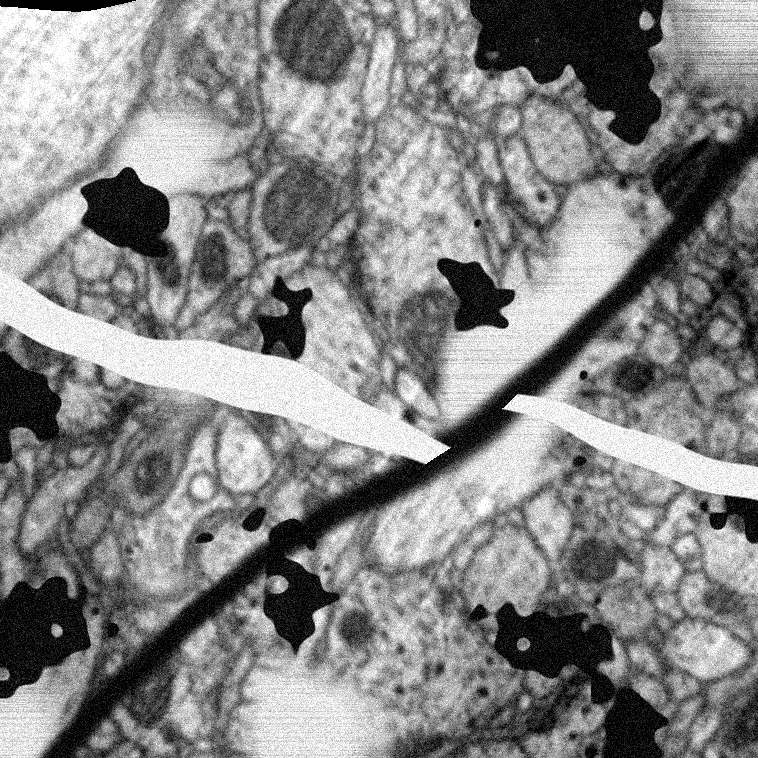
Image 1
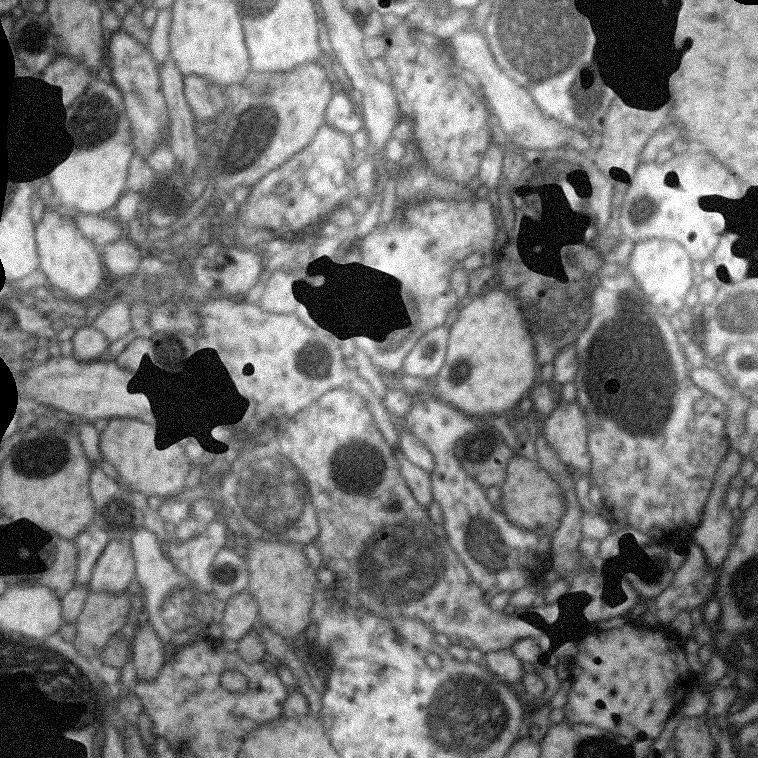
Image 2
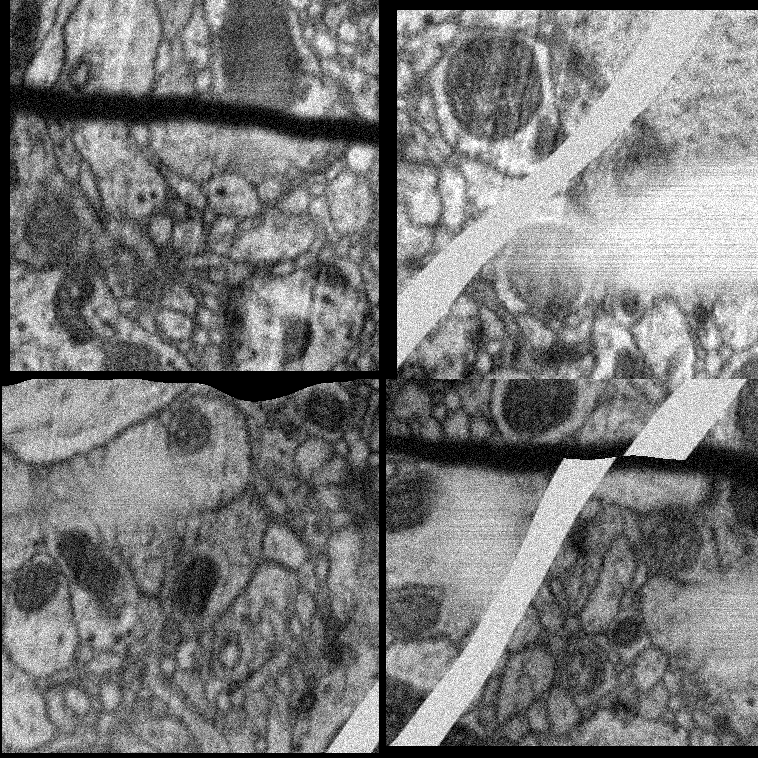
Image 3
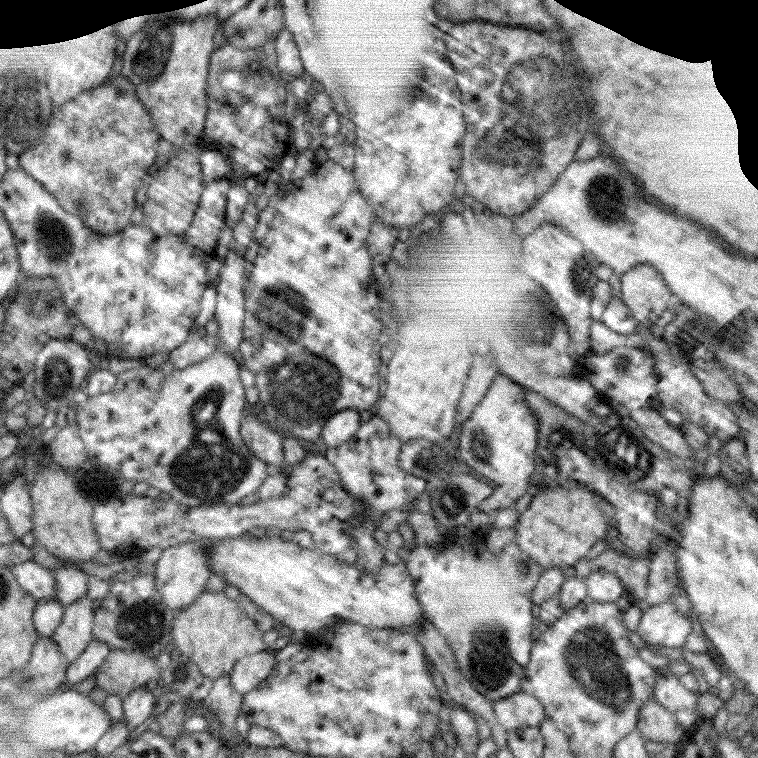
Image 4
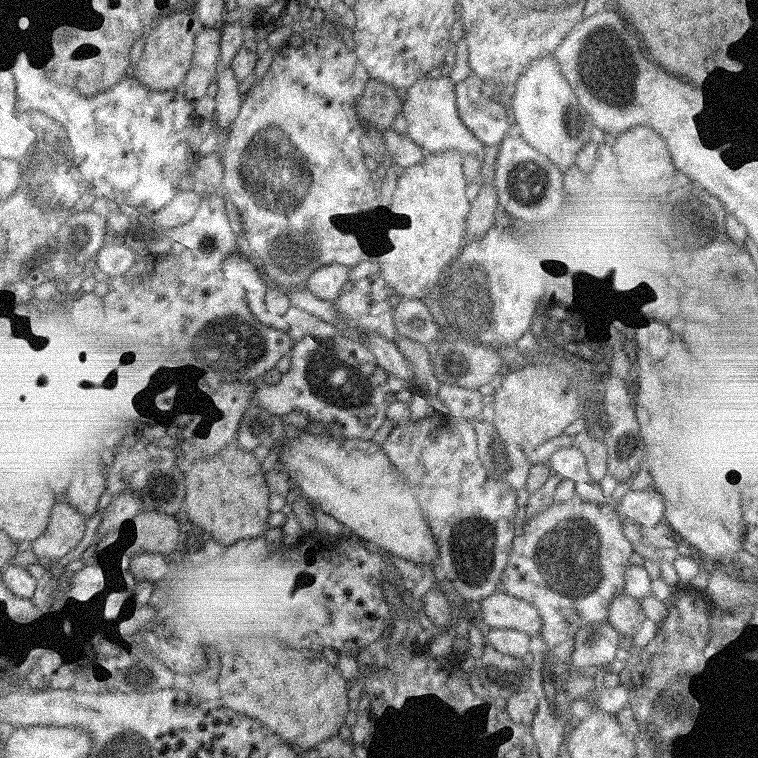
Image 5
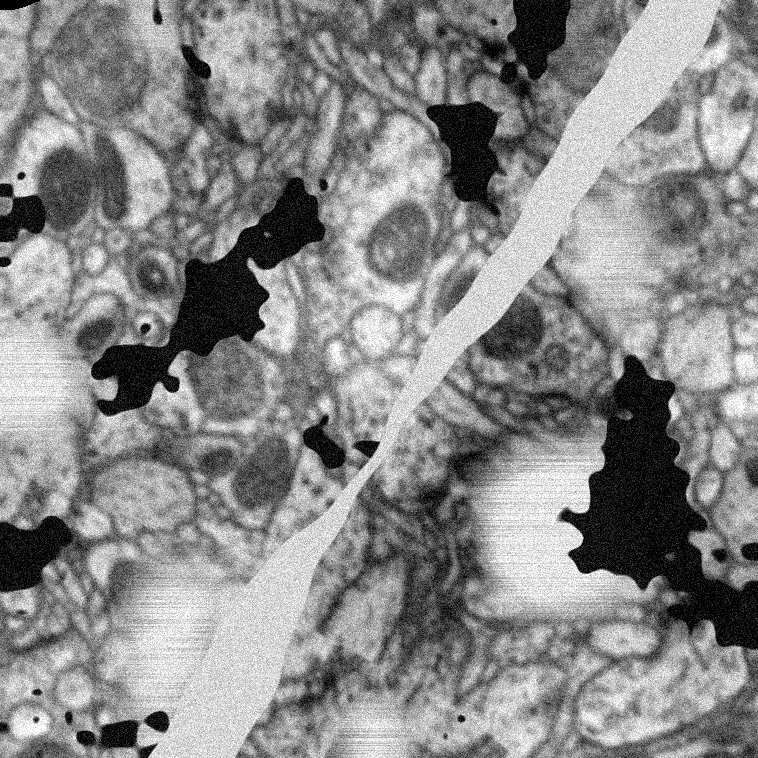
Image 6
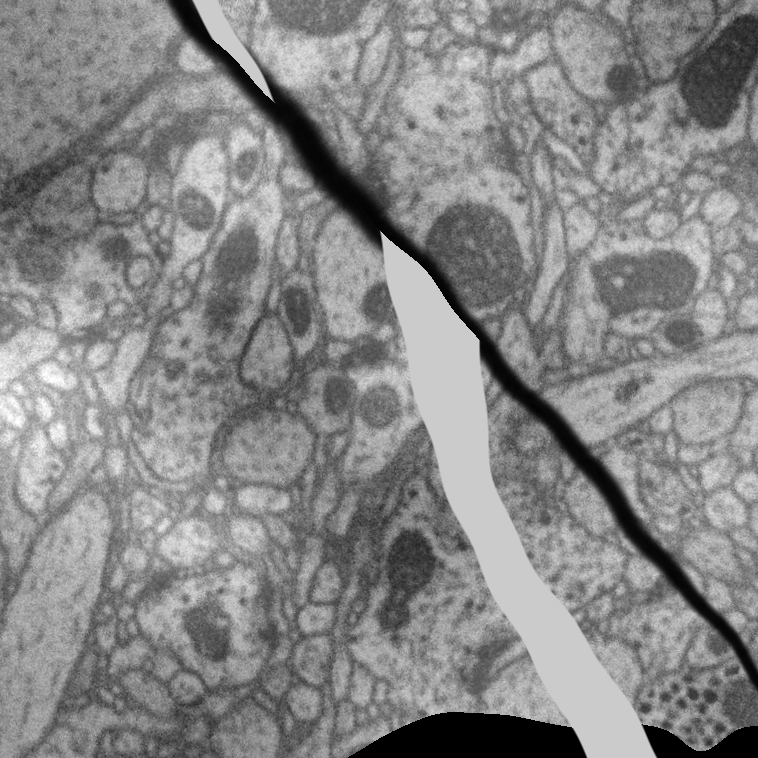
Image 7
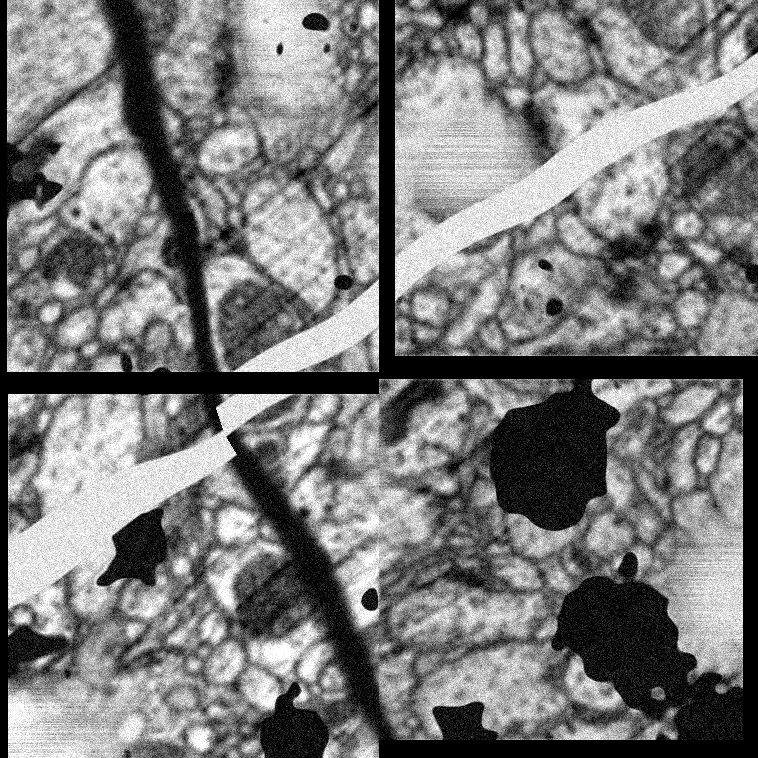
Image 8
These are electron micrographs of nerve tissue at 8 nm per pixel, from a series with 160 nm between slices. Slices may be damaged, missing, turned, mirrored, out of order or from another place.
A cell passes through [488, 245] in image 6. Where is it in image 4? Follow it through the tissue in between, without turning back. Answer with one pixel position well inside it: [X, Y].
[194, 350]

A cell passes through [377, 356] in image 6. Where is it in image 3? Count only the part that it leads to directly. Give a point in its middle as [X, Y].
[43, 73]

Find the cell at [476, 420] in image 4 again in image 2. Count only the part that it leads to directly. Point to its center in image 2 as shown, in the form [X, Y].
[567, 431]

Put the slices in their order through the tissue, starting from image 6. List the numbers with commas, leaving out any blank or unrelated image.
6, 8, 5, 4, 1, 7, 3, 2

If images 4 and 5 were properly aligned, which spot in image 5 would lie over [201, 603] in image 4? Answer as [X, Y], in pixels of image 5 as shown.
[217, 477]

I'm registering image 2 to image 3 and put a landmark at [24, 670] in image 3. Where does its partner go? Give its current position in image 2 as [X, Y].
[71, 198]

